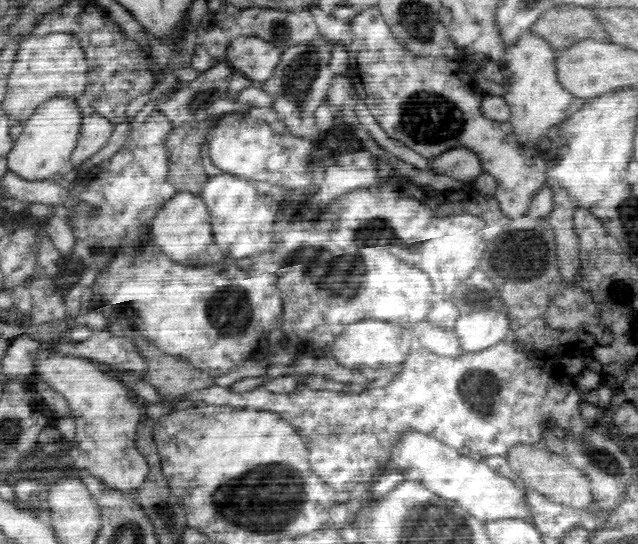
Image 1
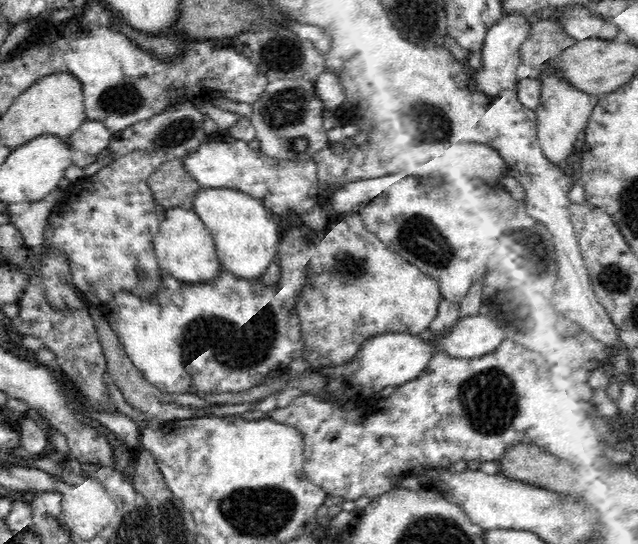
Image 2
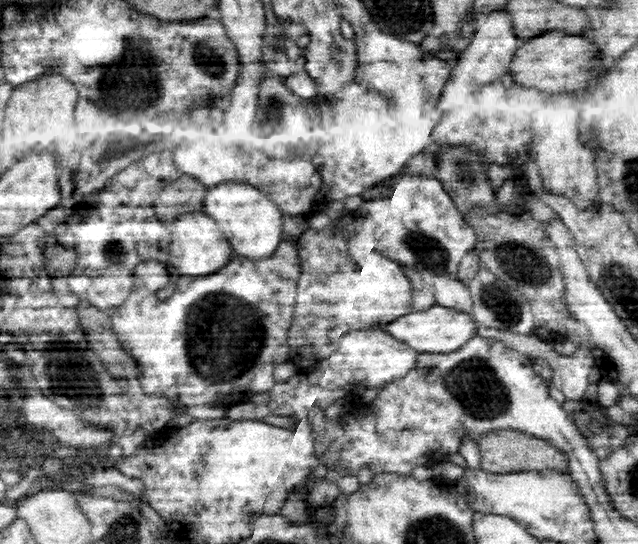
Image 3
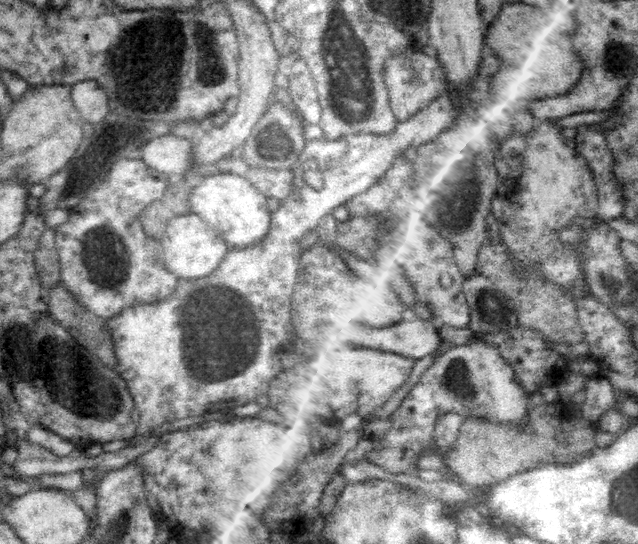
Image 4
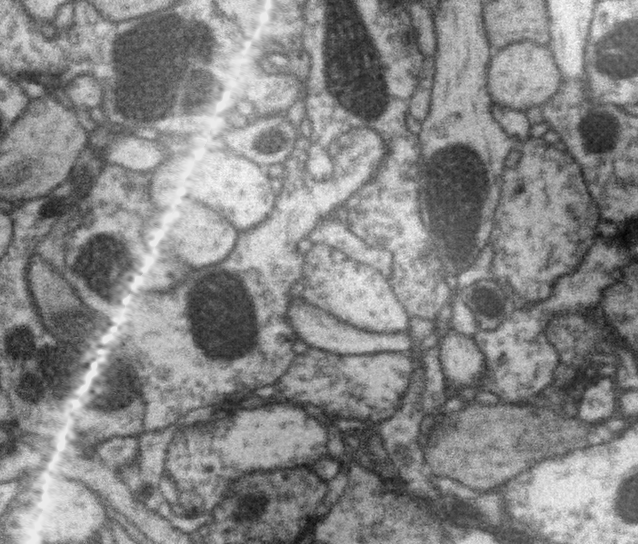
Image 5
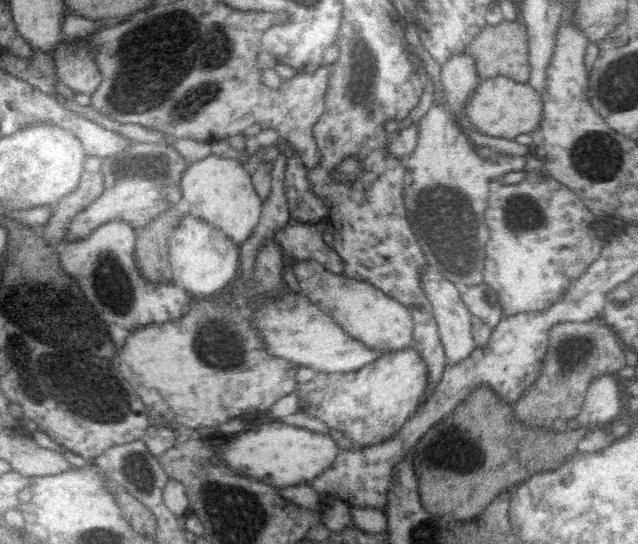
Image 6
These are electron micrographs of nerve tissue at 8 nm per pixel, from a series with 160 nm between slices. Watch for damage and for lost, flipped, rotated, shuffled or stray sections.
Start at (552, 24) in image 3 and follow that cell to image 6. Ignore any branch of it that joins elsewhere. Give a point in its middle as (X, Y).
(505, 51)

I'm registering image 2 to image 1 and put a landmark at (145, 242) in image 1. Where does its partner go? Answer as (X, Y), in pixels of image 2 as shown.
(148, 253)

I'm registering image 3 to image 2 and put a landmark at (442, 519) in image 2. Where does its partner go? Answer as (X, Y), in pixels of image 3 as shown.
(441, 506)

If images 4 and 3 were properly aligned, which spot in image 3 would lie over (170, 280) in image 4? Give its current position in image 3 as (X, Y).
(177, 285)

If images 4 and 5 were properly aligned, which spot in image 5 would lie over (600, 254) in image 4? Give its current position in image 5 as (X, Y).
(599, 251)

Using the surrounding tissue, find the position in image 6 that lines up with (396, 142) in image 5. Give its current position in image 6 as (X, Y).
(385, 156)

